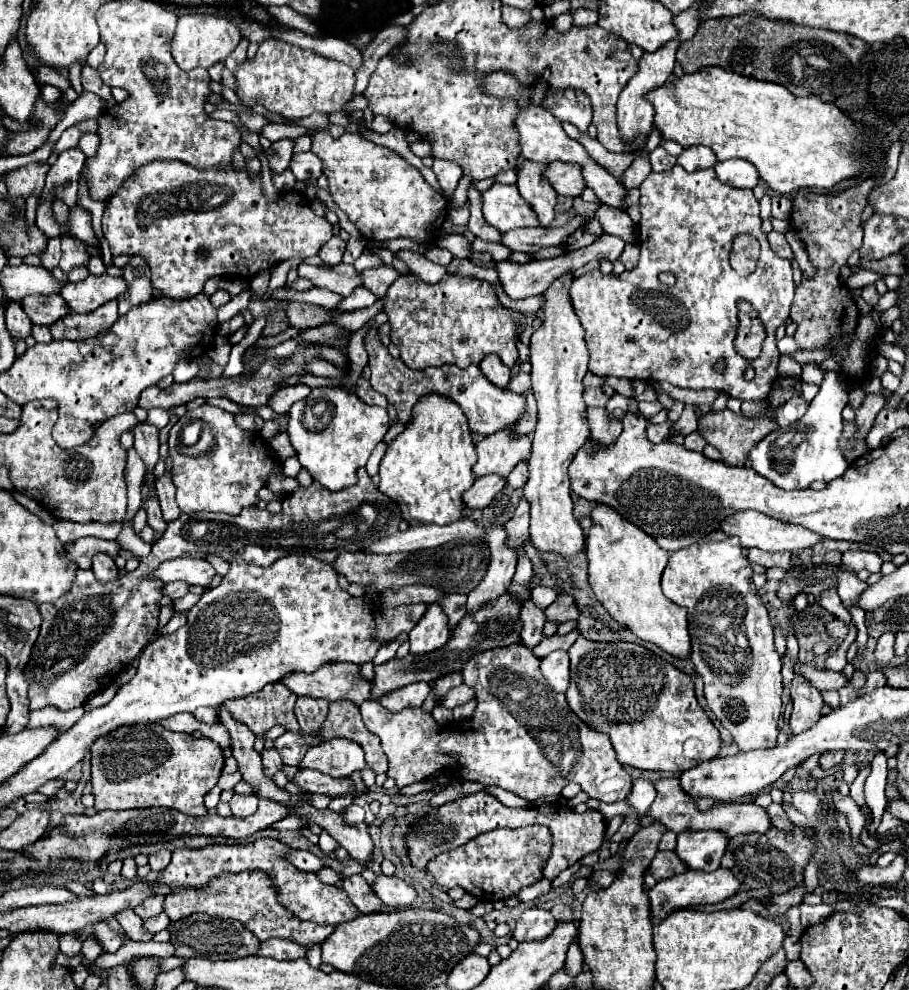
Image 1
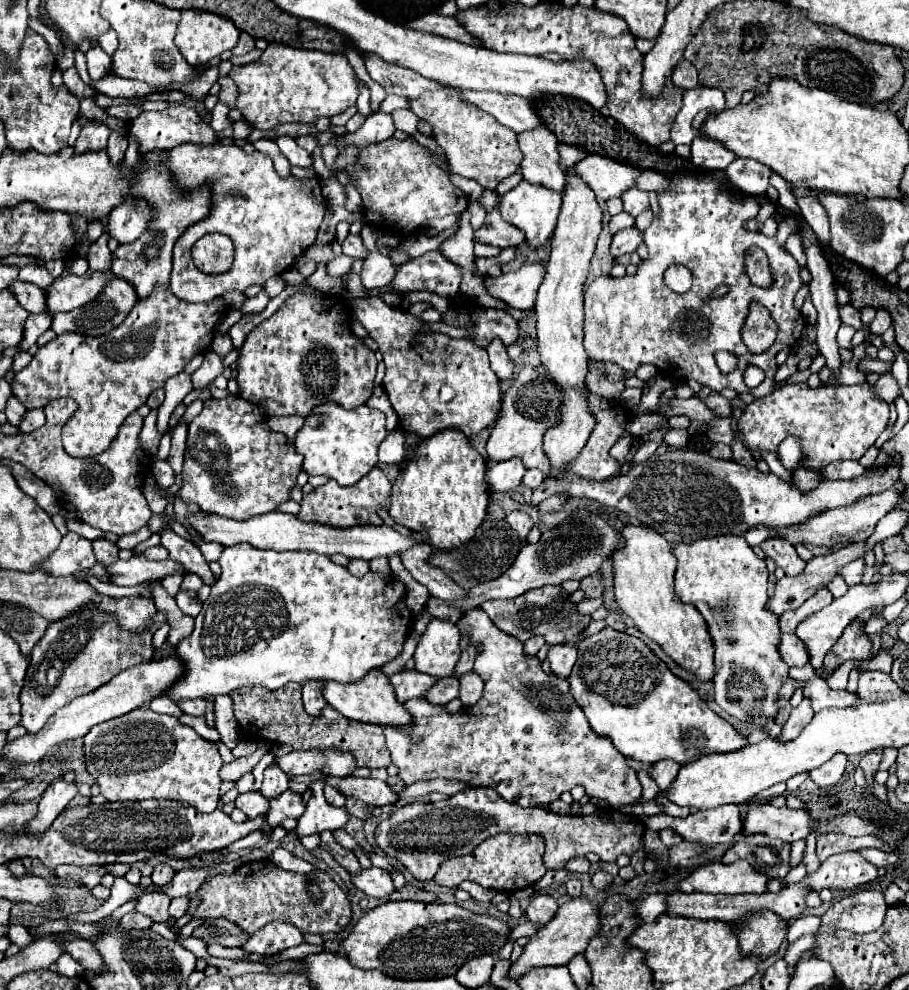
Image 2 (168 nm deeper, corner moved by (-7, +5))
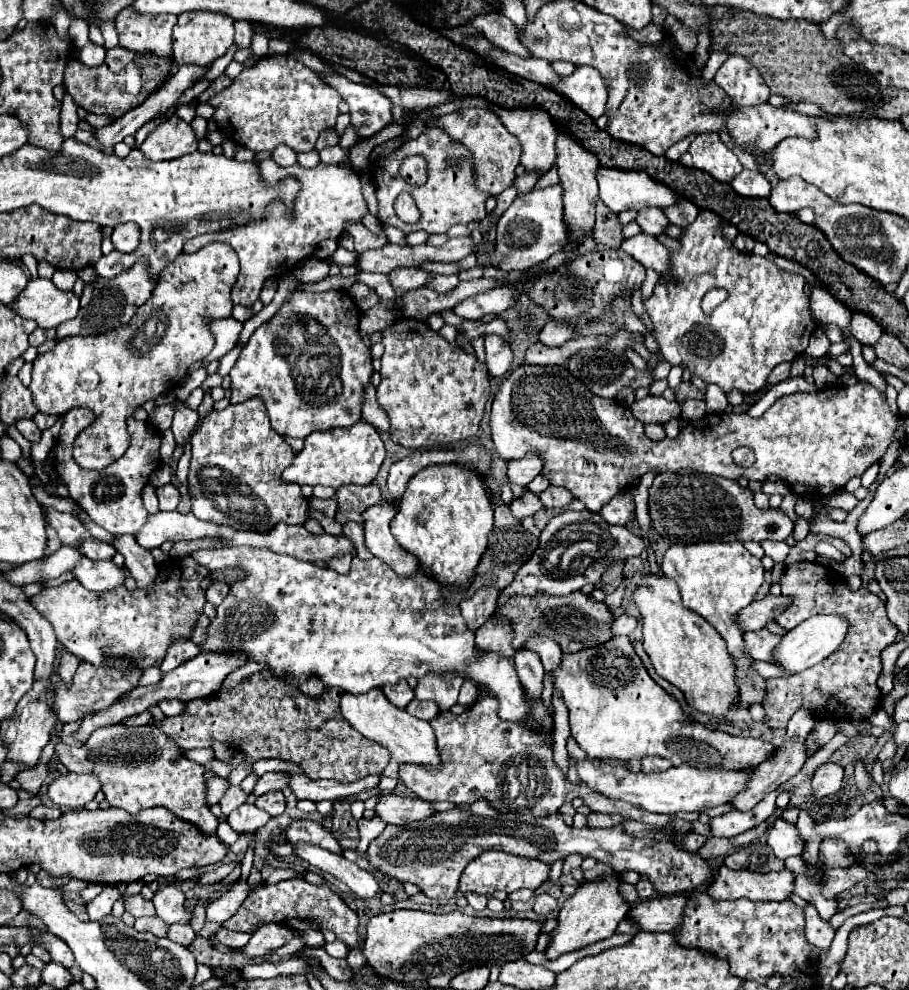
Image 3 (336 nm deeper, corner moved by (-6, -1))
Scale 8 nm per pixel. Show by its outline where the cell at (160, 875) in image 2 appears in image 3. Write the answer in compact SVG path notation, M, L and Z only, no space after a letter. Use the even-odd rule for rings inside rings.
M167 885L159 889L153 897L157 915L167 923L191 923L193 913L185 909L185 895L179 887Z

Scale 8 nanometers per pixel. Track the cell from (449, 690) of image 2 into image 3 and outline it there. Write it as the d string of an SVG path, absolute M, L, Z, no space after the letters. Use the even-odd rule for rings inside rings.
M413 699L413 701L405 707L405 711L411 713L413 717L425 719L425 721L431 721L433 717L439 715L439 707L437 707L433 701L417 701L417 699Z

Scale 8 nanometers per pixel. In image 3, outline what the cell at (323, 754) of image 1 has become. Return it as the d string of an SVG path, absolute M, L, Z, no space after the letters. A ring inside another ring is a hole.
M265 773L259 777L255 789L253 789L253 795L265 795L269 791L283 791L287 787L287 781L289 781L289 775L285 773Z

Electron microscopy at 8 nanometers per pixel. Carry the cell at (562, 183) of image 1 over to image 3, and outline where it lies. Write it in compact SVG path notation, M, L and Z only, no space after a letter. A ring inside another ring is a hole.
M597 169L599 197L615 213L627 209L645 209L657 207L667 209L681 201L683 197L673 193L667 185L653 181L647 173L641 171L623 171L623 169Z

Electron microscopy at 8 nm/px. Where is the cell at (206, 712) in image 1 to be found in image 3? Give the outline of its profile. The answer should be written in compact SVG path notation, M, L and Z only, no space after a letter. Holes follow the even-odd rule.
M169 699L169 701L161 701L159 709L167 715L167 717L173 717L173 715L179 715L185 711L185 703L179 701L179 699Z

